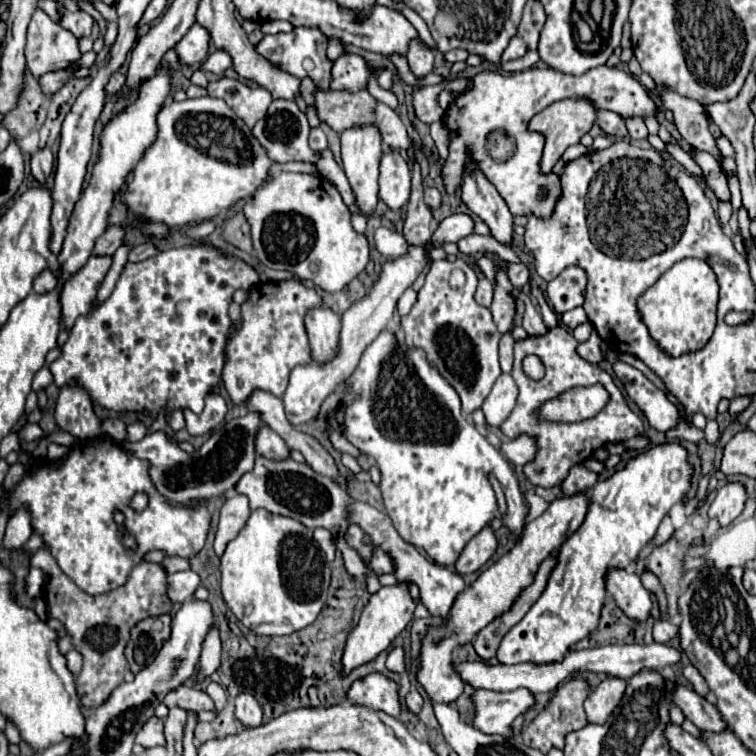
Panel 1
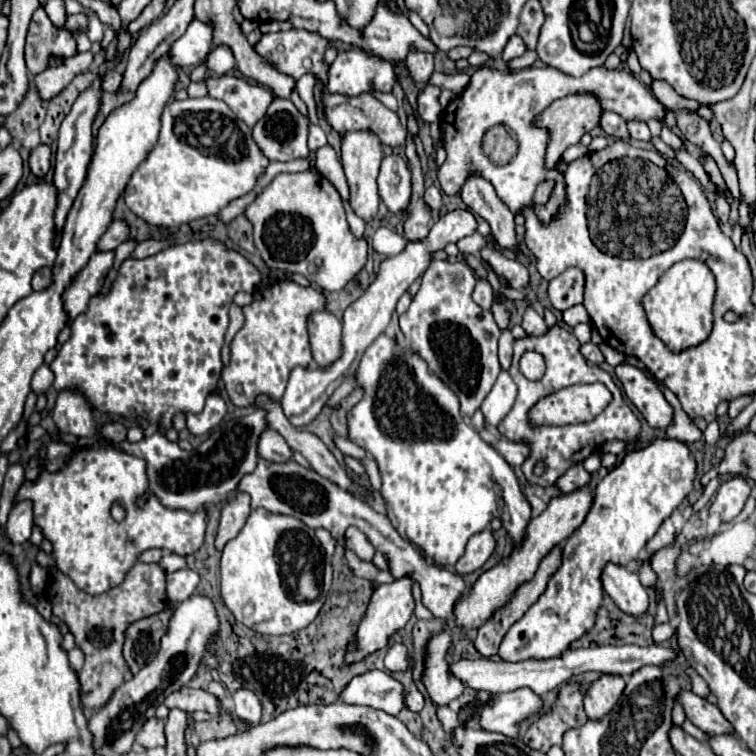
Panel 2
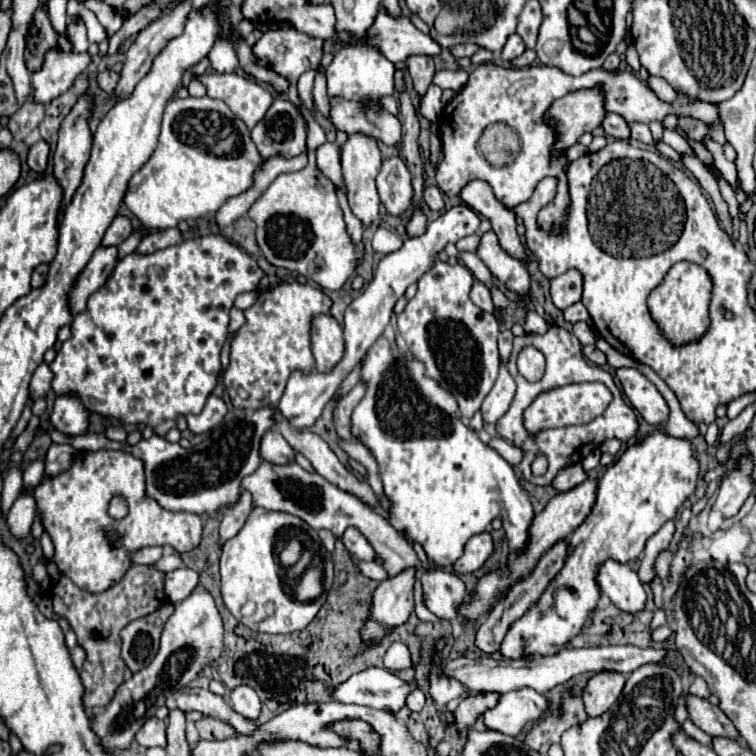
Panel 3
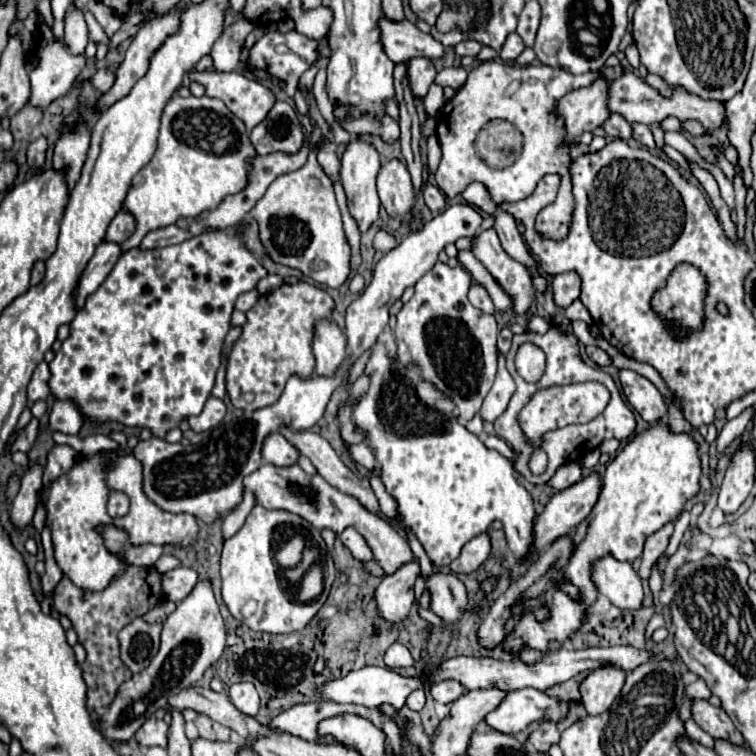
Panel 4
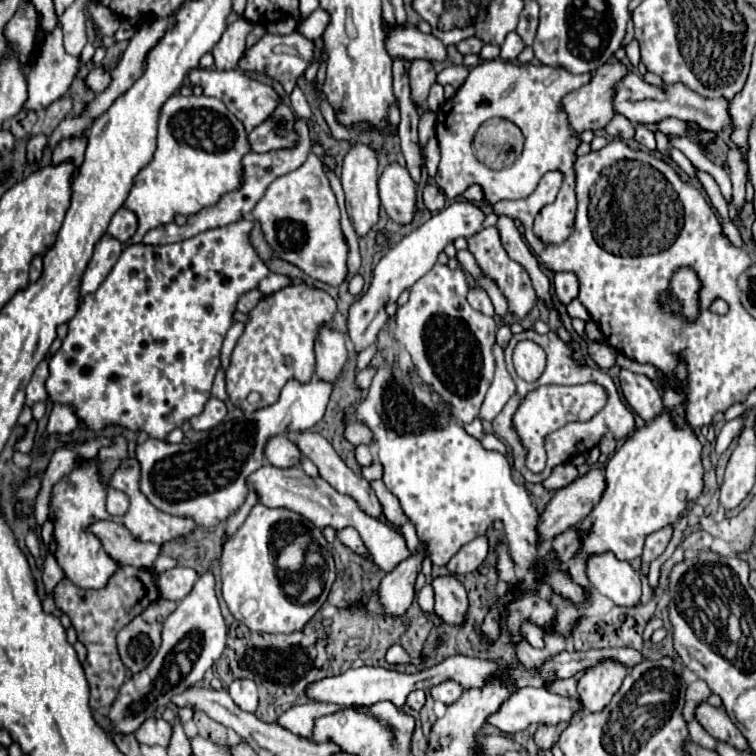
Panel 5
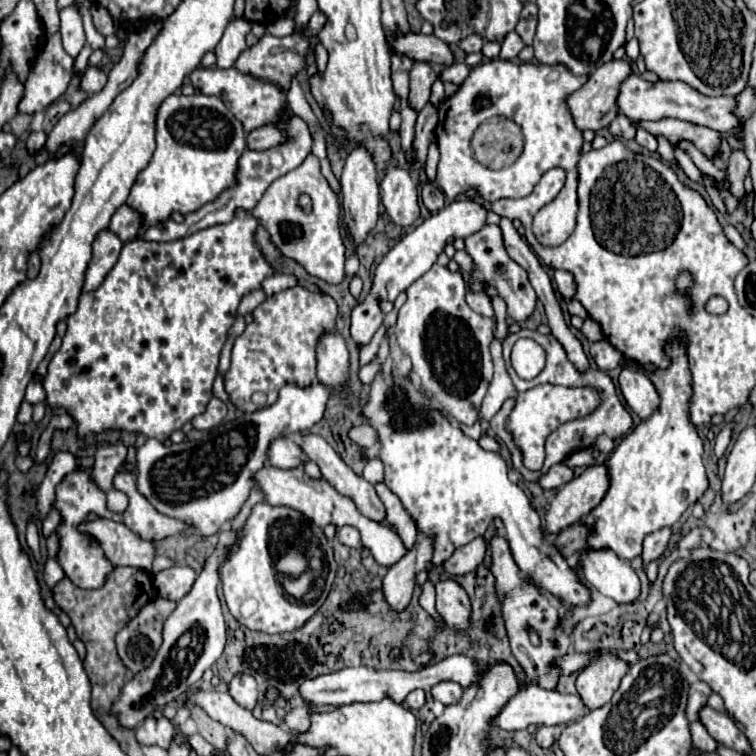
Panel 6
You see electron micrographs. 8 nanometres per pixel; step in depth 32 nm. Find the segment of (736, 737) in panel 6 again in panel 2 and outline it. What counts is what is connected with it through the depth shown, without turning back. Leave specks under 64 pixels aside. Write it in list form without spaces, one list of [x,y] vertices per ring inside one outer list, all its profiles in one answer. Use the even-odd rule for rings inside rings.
[[[680,690],[678,702],[682,704],[686,718],[694,726],[698,726],[702,732],[706,734],[728,734],[728,732],[732,734],[734,732],[728,720],[724,720],[718,706],[710,704],[706,698],[696,696],[692,690]]]

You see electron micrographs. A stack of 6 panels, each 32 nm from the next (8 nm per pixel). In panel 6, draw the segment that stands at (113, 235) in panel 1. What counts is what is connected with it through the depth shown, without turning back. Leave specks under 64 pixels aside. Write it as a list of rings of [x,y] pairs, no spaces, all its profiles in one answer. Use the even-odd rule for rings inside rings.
[[[126,204],[116,210],[116,214],[112,216],[112,222],[108,226],[108,230],[114,232],[122,242],[132,240],[138,234],[138,228],[140,228],[140,216],[136,210],[132,210]]]

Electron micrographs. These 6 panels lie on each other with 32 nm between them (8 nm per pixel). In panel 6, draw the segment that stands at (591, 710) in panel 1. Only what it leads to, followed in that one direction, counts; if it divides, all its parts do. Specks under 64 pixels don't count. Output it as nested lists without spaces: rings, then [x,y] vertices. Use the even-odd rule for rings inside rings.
[[[600,656],[596,664],[584,668],[584,672],[580,672],[576,680],[576,688],[584,706],[588,710],[596,710],[608,704],[626,672],[628,664],[616,660],[616,656]]]

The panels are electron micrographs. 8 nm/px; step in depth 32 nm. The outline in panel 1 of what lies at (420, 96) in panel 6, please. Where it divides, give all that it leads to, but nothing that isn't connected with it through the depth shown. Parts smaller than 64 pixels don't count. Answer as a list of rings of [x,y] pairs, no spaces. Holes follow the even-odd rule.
[[[414,38],[408,46],[408,52],[406,52],[406,58],[408,58],[408,64],[410,64],[410,70],[422,78],[426,74],[432,72],[432,64],[434,64],[434,54],[428,46],[424,46],[422,40]]]

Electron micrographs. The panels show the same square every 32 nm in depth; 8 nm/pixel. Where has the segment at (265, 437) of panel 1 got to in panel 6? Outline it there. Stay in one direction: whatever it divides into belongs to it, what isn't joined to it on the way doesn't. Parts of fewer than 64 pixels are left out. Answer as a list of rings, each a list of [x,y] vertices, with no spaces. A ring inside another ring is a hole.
[[[286,436],[272,440],[268,448],[268,462],[276,468],[296,468],[296,466],[302,466],[304,460],[306,456],[304,452],[300,452],[300,446]]]

